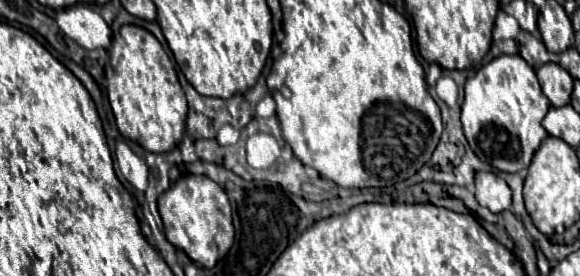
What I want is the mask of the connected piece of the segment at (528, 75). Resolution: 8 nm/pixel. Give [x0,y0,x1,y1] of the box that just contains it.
[462,54,550,172]

